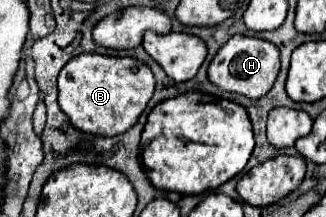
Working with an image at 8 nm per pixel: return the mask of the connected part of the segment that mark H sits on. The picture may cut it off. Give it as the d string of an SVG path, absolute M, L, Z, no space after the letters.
M233 36L227 44L219 48L219 52L215 54L215 58L211 60L207 68L207 76L211 84L233 94L243 94L251 100L263 98L273 88L277 74L279 74L277 46L267 40L257 40L257 38L247 38L247 36Z

